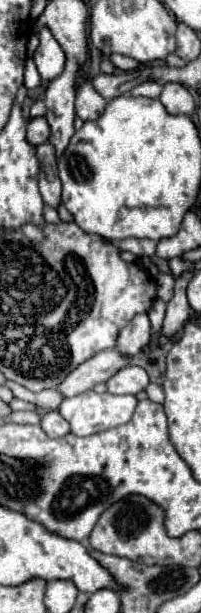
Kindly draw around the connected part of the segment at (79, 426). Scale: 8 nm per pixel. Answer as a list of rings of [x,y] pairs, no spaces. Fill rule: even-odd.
[[[88,390],[84,394],[66,398],[60,404],[58,412],[70,422],[70,432],[72,434],[76,434],[76,436],[90,436],[90,434],[96,434],[96,432],[102,432],[102,430],[126,424],[132,418],[132,414],[134,414],[136,404],[138,404],[136,396],[116,396],[116,394],[108,394],[108,392],[98,394],[94,390]]]

